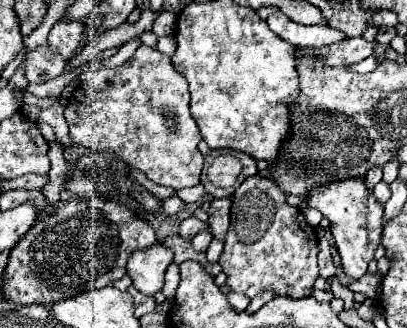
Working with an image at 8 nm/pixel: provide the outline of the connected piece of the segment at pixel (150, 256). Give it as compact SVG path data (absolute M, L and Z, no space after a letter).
M162 244L134 252L126 266L134 288L146 296L154 296L158 290L162 290L164 272L172 264L172 258L172 250Z

